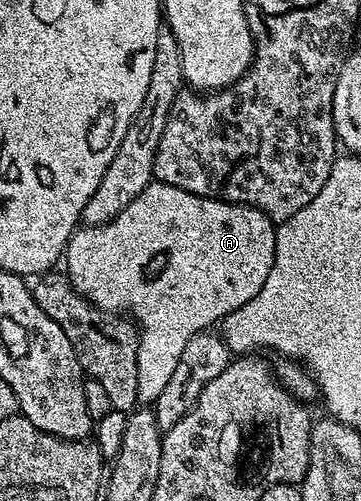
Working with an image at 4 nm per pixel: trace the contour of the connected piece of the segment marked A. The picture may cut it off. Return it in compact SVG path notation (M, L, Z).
M154 179L111 223L78 227L71 235L63 269L75 291L103 313L128 315L139 330L138 402L152 403L159 399L179 363L179 355L183 355L183 347L195 335L212 330L231 311L239 311L247 299L259 295L259 287L267 283L271 263L275 263L276 234L275 222L255 207L200 197Z

